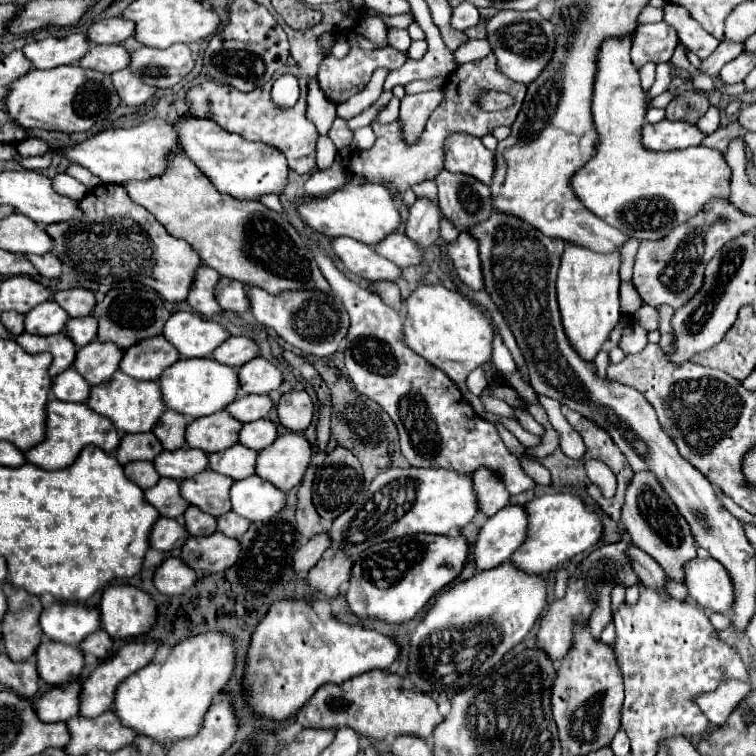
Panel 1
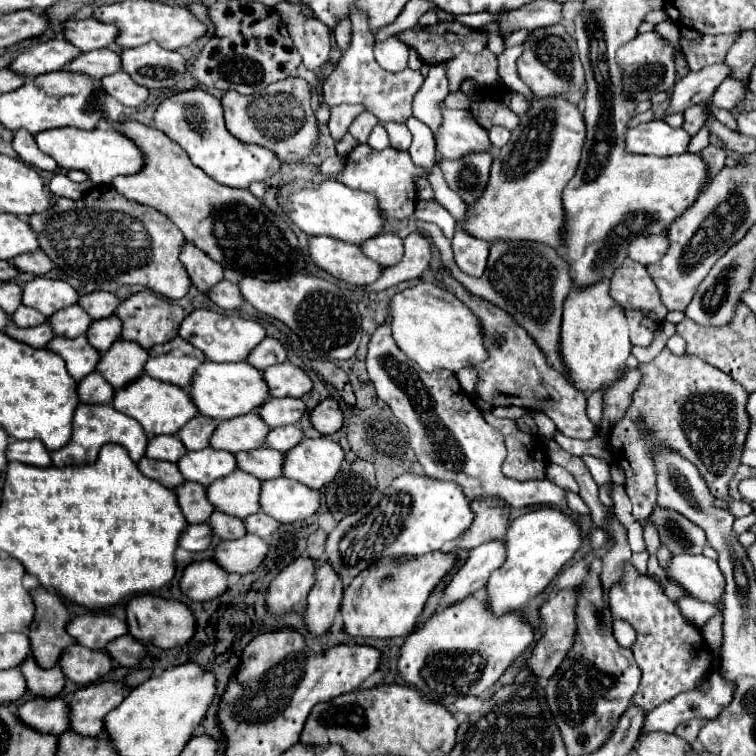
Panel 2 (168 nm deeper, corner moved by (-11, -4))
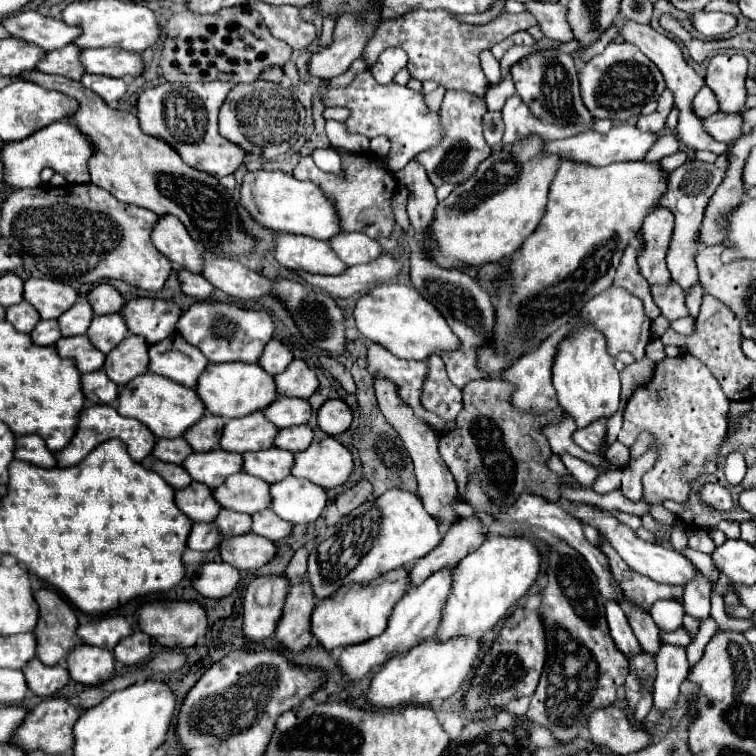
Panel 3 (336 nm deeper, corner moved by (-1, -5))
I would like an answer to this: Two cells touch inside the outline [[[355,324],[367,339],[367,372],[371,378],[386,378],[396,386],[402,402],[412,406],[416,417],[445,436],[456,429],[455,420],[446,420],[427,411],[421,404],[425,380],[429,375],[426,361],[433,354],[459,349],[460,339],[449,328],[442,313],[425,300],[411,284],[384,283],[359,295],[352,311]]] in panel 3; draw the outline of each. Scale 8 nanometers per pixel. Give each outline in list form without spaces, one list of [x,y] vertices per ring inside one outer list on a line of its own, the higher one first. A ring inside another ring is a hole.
[[[384,283],[359,295],[352,311],[355,324],[368,343],[378,343],[399,359],[426,362],[433,354],[459,349],[460,339],[442,313],[411,284]]]
[[[372,342],[367,344],[366,355],[367,372],[370,373],[371,378],[386,378],[389,382],[392,382],[393,385],[396,386],[398,394],[400,394],[401,401],[407,403],[408,406],[412,406],[414,414],[416,414],[416,417],[420,418],[421,422],[426,423],[426,425],[432,427],[436,433],[442,436],[452,433],[452,431],[456,429],[455,420],[446,420],[438,417],[436,413],[427,411],[421,404],[425,380],[427,380],[429,375],[429,367],[426,362],[399,359],[394,357],[387,349],[382,348],[378,343]]]

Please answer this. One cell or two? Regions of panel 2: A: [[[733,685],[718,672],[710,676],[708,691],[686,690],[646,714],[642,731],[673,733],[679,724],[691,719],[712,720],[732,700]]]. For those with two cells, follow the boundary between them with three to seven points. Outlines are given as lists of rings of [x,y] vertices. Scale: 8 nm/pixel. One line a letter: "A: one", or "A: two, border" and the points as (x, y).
A: one

